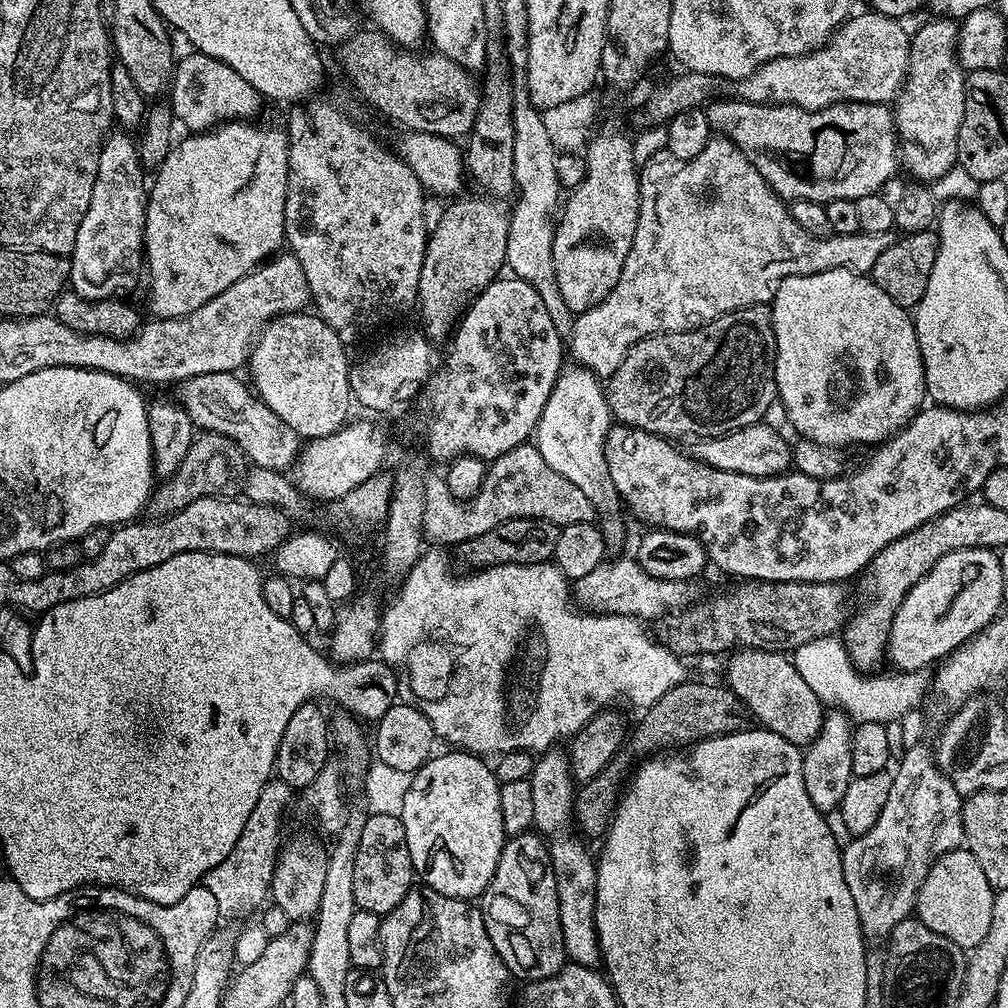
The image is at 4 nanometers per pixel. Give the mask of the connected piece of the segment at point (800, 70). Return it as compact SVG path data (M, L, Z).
M864 10L861 16L853 15L832 33L832 39L820 48L801 56L783 56L766 62L748 76L735 81L735 95L747 104L793 104L813 112L829 108L832 104L888 104L895 101L896 93L904 84L908 73L909 29L904 29L899 19L884 16L881 12Z

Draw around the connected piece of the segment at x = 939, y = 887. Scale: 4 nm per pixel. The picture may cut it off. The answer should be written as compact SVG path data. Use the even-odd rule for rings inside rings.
M964 846L940 856L934 866L930 866L922 886L916 891L915 919L962 950L974 949L982 938L986 938L990 910L994 910L994 889L990 882L986 882L978 858L974 858L974 854Z

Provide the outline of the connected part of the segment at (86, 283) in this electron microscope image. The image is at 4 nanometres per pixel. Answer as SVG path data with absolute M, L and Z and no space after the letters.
M119 130L113 131L111 134L105 136L104 145L100 151L98 158L98 174L94 178L94 194L90 194L90 206L86 210L86 218L82 218L82 226L78 226L78 238L74 238L74 250L70 254L72 262L72 275L70 277L71 291L76 292L79 296L87 300L110 300L113 298L123 297L124 292L128 292L136 284L136 279L141 279L142 269L145 267L144 263L144 205L146 203L146 184L144 175L145 169L141 167L140 160L137 156L137 141L128 137L131 136L127 131Z

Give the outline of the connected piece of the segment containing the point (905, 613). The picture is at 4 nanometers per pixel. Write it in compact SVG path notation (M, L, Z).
M959 548L954 550L950 554L946 554L938 561L938 563L927 572L925 576L906 594L906 598L898 606L898 610L894 614L894 622L890 626L890 632L888 634L888 651L886 653L887 659L892 659L892 664L897 673L903 674L906 672L917 672L919 668L927 668L935 665L937 662L943 661L949 653L953 652L961 644L965 644L972 637L978 635L978 633L985 628L992 619L995 618L1002 610L1000 604L1004 600L1004 588L1006 588L1006 582L1002 578L1002 568L1000 566L999 555L993 549L990 548Z

